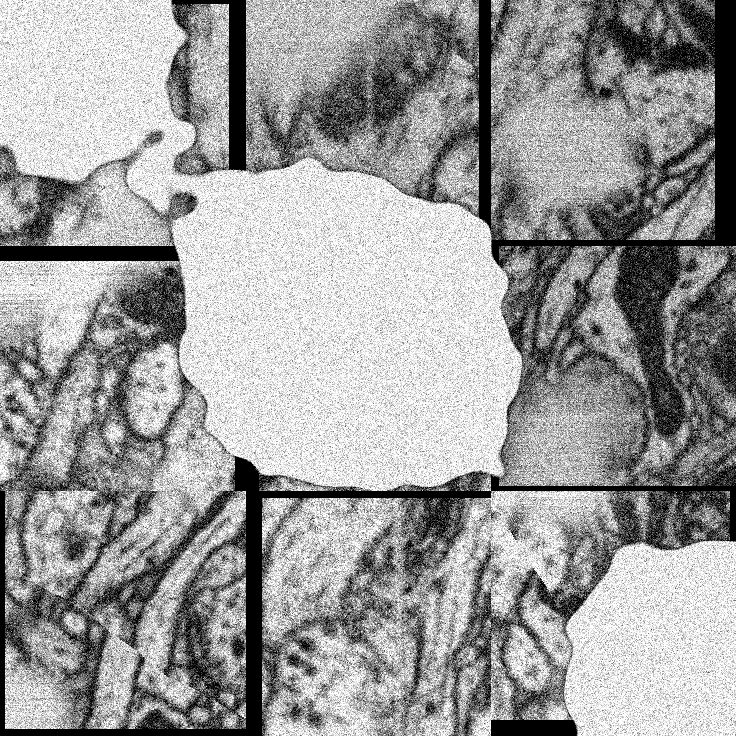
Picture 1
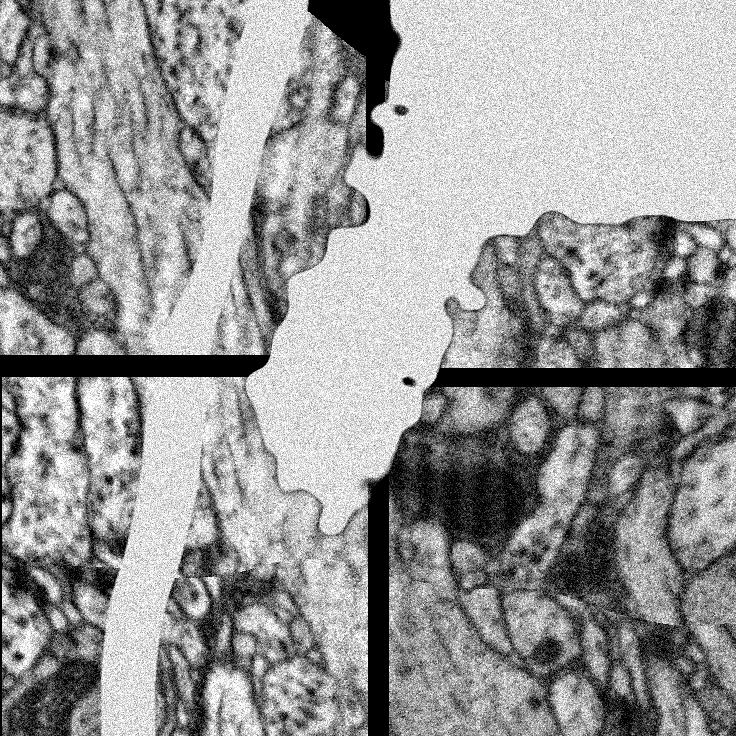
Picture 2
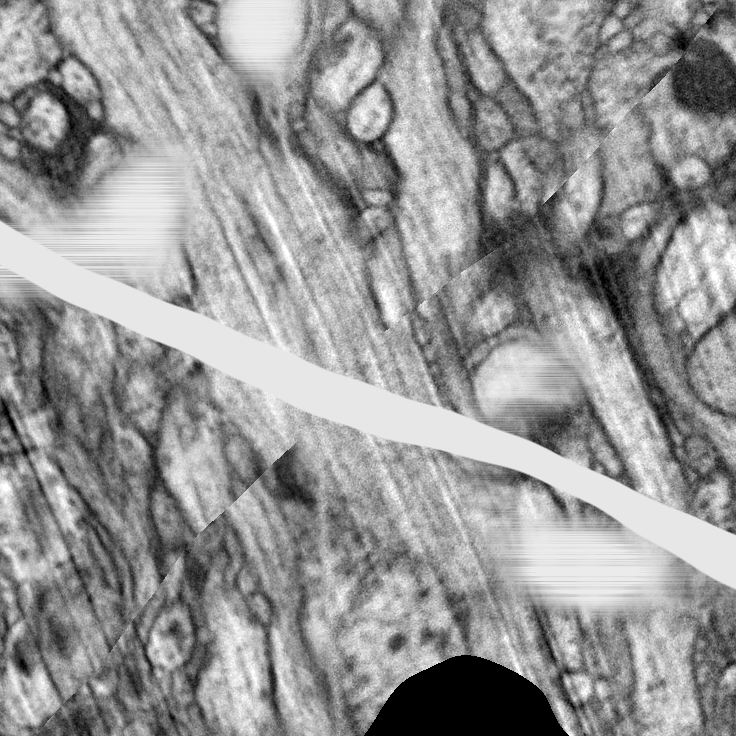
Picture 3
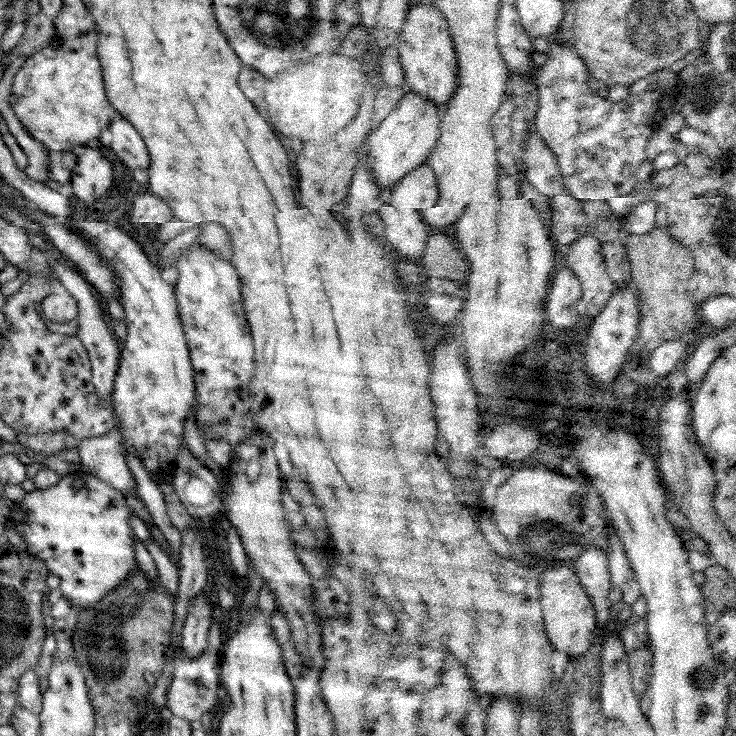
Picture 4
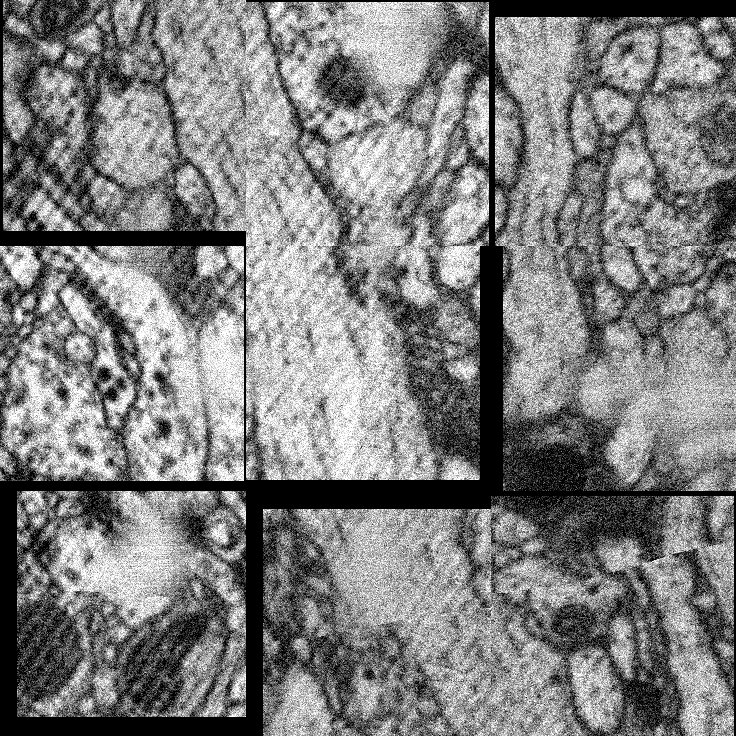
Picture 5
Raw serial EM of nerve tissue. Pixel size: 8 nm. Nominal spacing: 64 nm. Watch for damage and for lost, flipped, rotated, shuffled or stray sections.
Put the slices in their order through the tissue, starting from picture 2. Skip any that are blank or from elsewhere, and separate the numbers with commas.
2, 5, 4, 3, 1

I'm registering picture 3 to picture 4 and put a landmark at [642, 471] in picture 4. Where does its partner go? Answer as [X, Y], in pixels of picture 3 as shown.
[614, 345]

